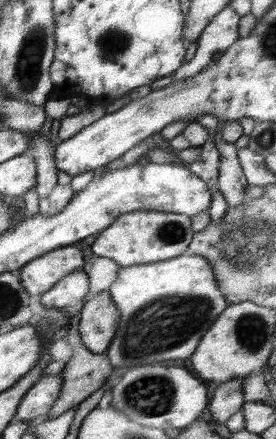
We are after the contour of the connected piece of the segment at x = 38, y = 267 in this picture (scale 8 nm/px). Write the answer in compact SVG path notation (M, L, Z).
M77 244L65 246L21 268L20 283L29 296L41 296L52 290L66 275L79 269L86 269L83 266L83 253L77 249Z

